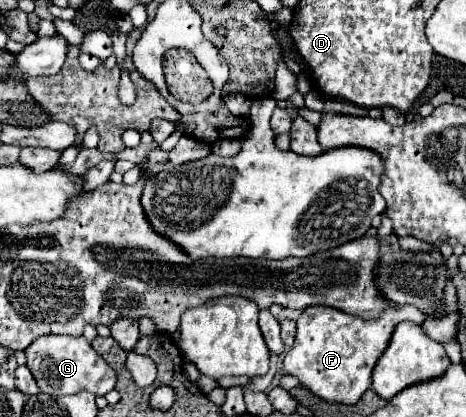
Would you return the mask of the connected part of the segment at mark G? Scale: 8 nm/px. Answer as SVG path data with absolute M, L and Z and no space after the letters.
M44 335L38 337L32 345L28 345L26 365L32 371L42 393L50 393L52 397L72 395L80 391L90 391L94 395L106 395L116 385L114 369L92 349L92 345L80 337L62 337L62 335Z

